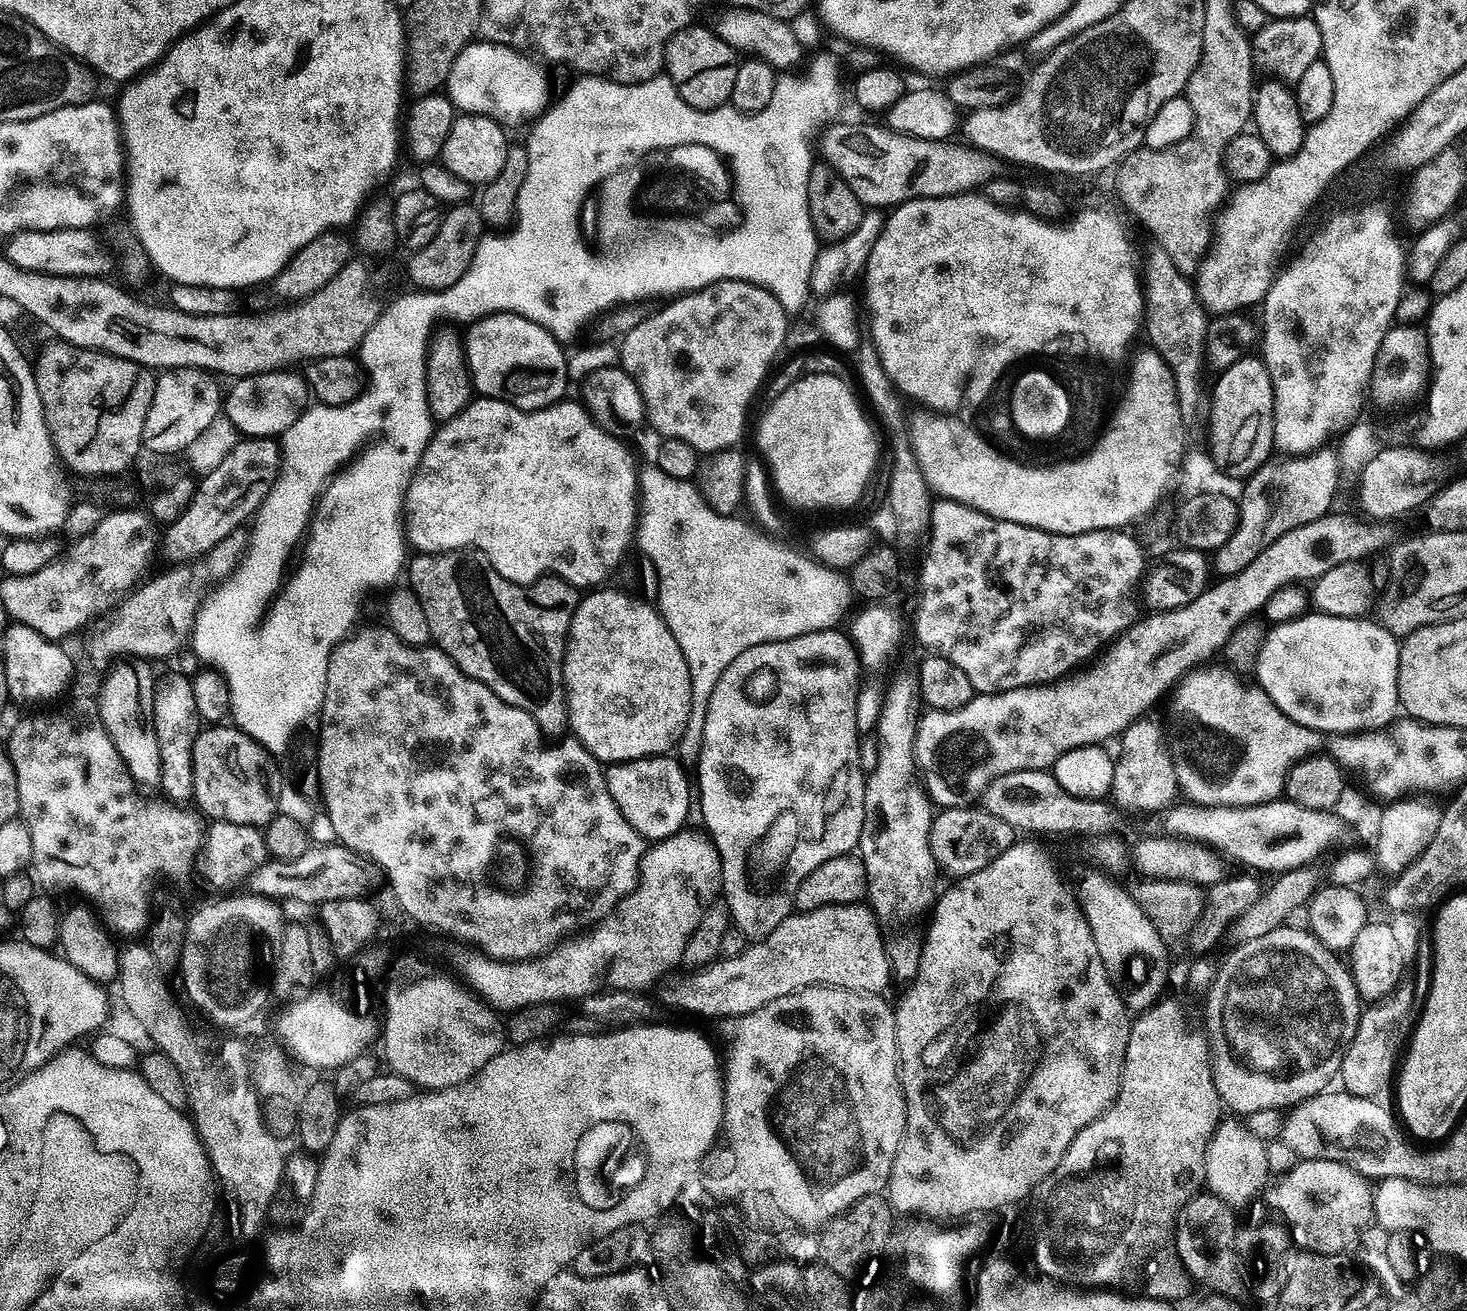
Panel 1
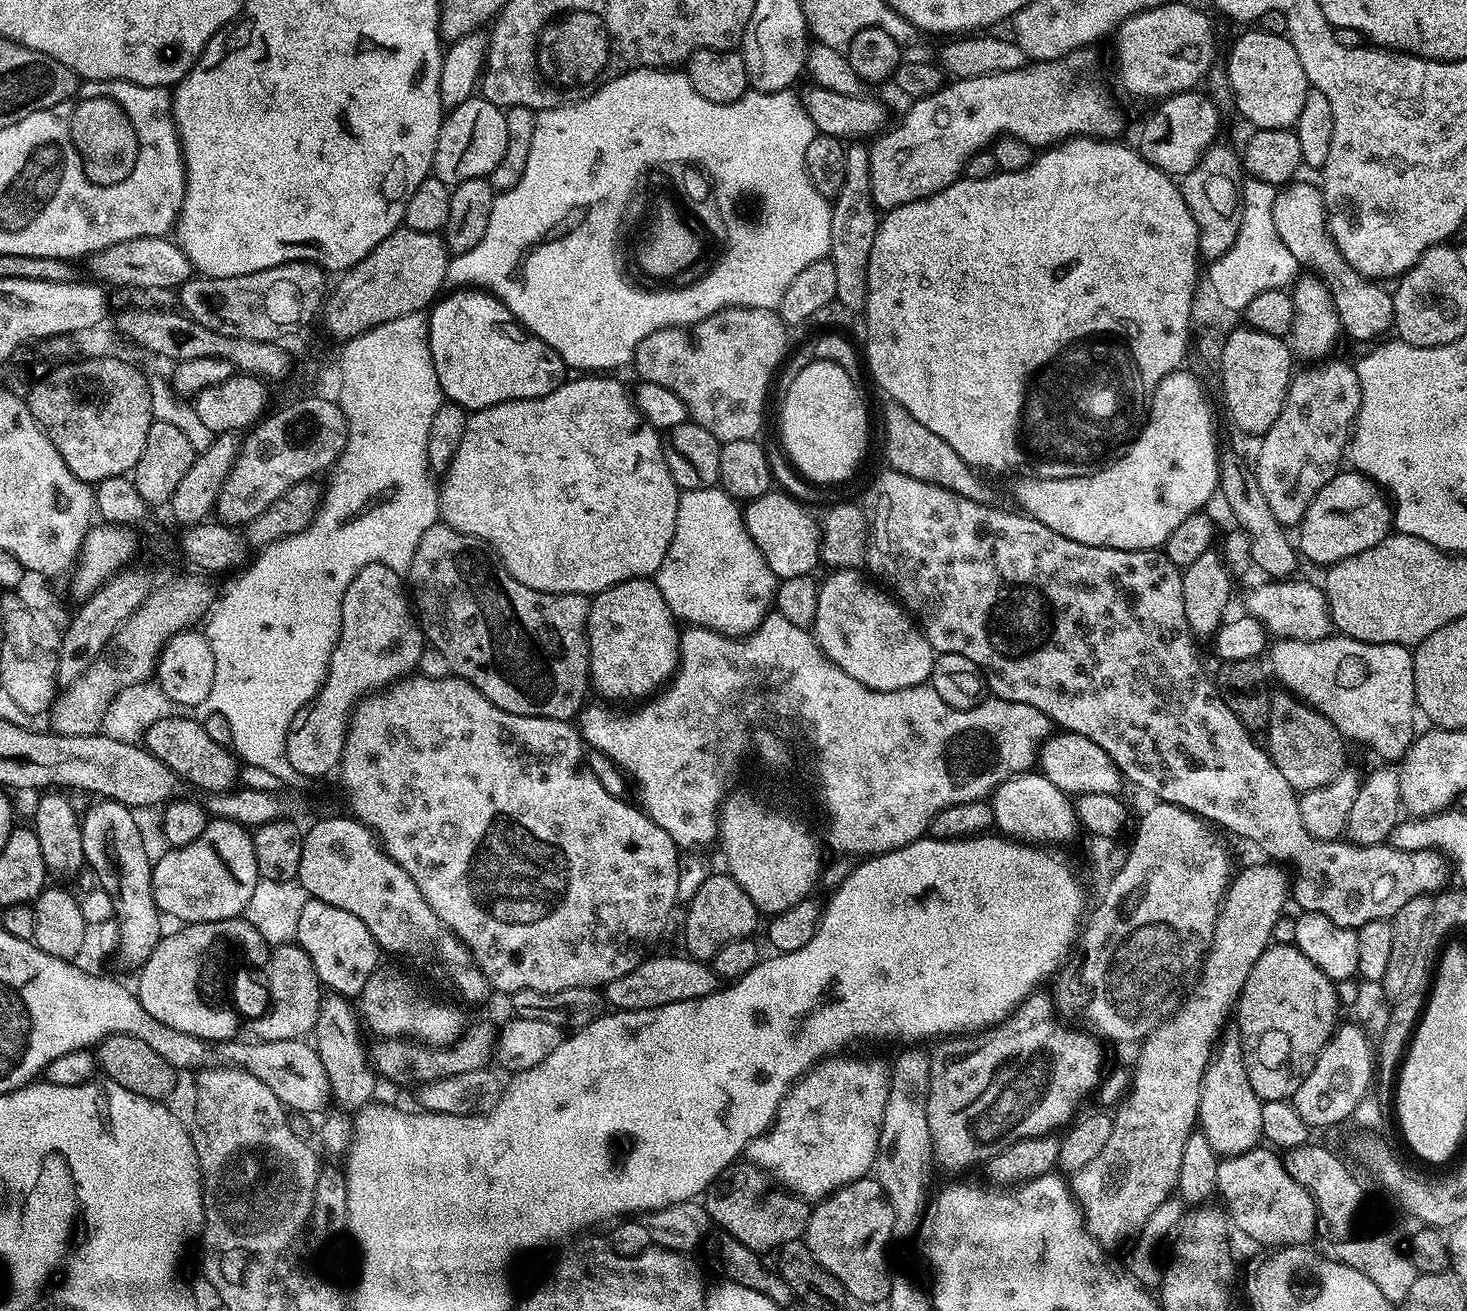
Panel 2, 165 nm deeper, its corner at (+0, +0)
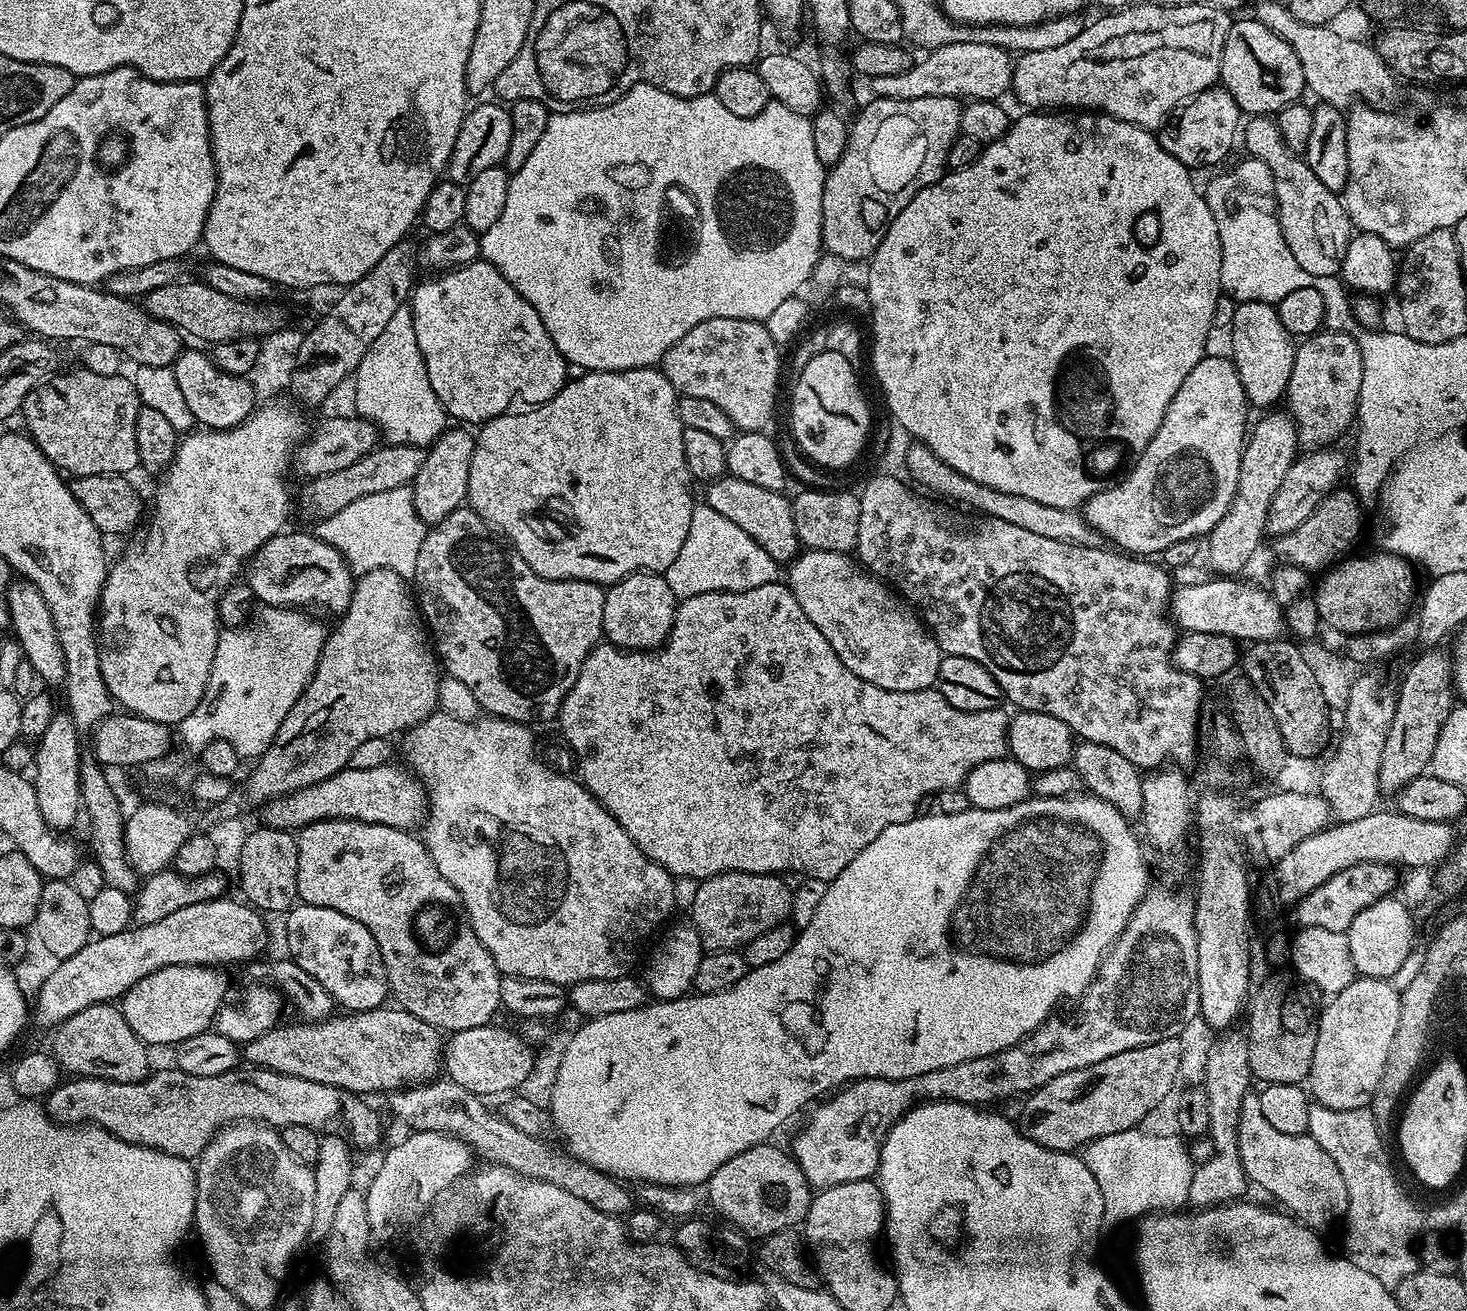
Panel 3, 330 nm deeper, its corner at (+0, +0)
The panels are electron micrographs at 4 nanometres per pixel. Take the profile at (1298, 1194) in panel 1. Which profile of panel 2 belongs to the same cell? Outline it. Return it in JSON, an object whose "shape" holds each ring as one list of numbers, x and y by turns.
{"shape":[[1257,1146,1237,1156,1223,1157,1216,1190,1219,1199,1224,1199,1223,1207,1235,1231,1245,1232,1256,1244,1269,1244,1269,1249,1307,1245,1316,1224,1318,1228,1315,1197,1289,1174,1283,1159,1271,1147]]}

